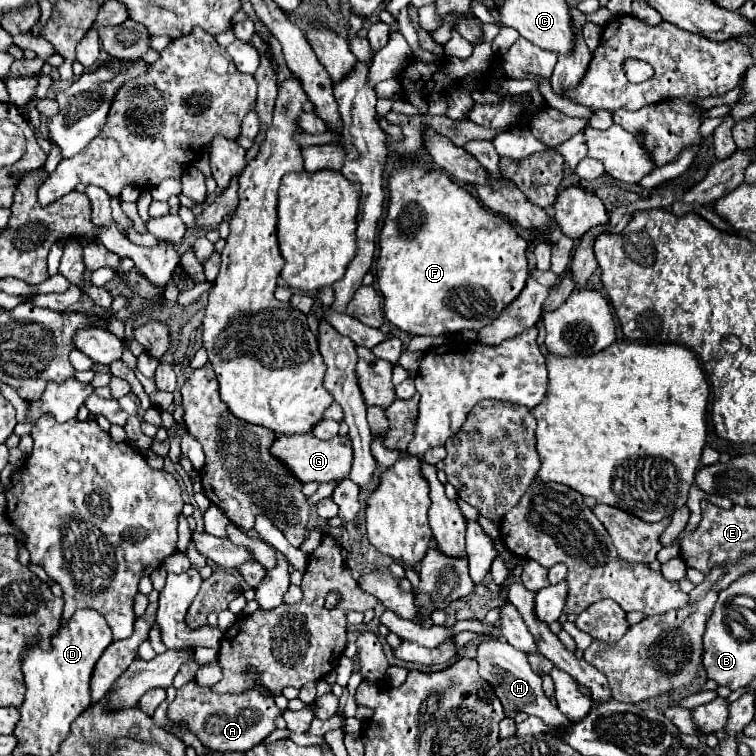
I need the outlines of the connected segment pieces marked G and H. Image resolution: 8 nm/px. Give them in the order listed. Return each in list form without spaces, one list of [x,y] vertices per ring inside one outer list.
[[[311,432],[307,434],[295,434],[295,436],[277,436],[275,444],[271,444],[271,456],[275,460],[283,460],[287,464],[287,470],[291,476],[295,476],[301,484],[309,482],[333,482],[341,480],[351,472],[351,462],[353,462],[353,448],[351,440],[347,436],[335,436],[331,440],[319,440]]]
[[[487,640],[487,642],[479,644],[475,660],[479,664],[481,678],[493,686],[497,698],[501,700],[501,704],[507,712],[527,712],[531,716],[541,718],[543,724],[547,724],[549,728],[567,728],[567,724],[571,724],[567,720],[567,716],[563,716],[563,712],[559,712],[559,708],[545,696],[545,692],[541,688],[541,678],[531,670],[527,656],[523,652],[509,646],[507,642]]]

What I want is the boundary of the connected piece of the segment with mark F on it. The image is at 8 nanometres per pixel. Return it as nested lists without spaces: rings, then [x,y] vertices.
[[[399,168],[389,176],[389,206],[379,234],[375,278],[383,296],[385,318],[399,330],[415,336],[441,336],[461,330],[481,330],[523,290],[527,268],[527,242],[499,214],[489,212],[465,188],[441,170]]]

